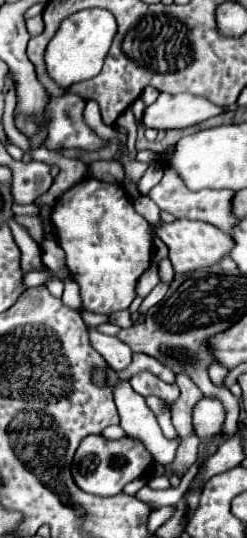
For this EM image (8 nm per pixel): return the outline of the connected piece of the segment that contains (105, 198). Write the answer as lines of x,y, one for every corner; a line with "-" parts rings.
87,177
57,199
51,225
57,243
67,253
69,273
81,287
83,309
105,315
127,309
137,297
137,279
151,265
153,235
151,225
135,211
125,189

